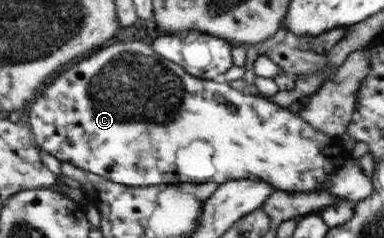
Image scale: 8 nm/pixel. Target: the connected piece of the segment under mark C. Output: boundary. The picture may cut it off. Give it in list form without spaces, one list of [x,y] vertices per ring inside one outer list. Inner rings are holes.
[[[130,40],[130,42],[119,42],[104,47],[104,50],[98,51],[92,58],[85,59],[84,62],[72,66],[68,72],[64,72],[60,78],[54,79],[48,86],[45,86],[44,94],[31,106],[32,112],[28,116],[38,146],[42,150],[47,150],[50,154],[57,156],[62,162],[73,162],[76,166],[84,170],[99,174],[109,178],[114,182],[128,186],[152,186],[152,184],[176,184],[176,182],[212,182],[218,185],[228,181],[240,179],[260,179],[269,182],[276,191],[314,193],[333,177],[342,165],[354,160],[351,152],[342,147],[341,139],[338,136],[328,136],[314,126],[310,126],[298,114],[288,112],[286,108],[278,108],[272,101],[264,100],[264,96],[246,96],[246,92],[238,92],[226,82],[219,80],[208,80],[194,78],[184,72],[175,63],[163,58],[152,45],[152,42],[142,42],[142,40]]]

